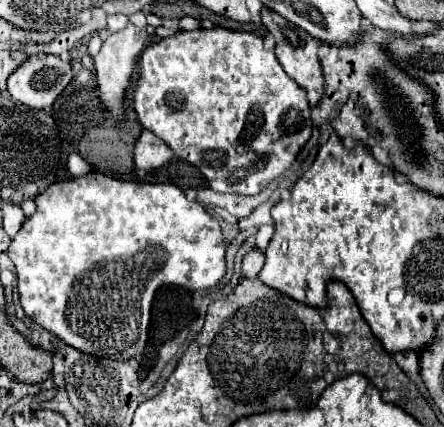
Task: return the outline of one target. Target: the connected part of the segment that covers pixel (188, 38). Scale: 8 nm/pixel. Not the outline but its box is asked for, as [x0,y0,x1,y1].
[134,28,312,194]

